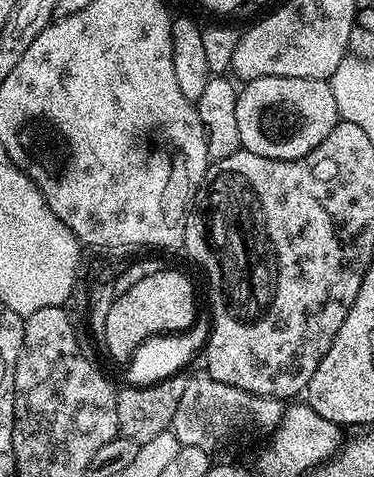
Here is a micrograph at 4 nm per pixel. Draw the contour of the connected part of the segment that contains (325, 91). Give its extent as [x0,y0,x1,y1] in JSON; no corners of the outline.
[236,76,340,161]

